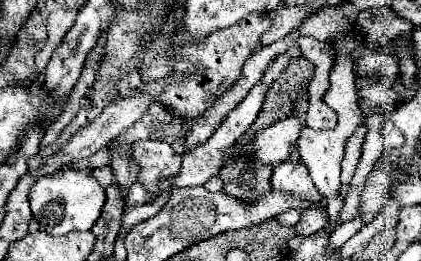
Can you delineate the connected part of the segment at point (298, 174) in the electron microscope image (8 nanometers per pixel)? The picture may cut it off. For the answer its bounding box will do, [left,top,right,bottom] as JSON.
[271,162,321,208]

